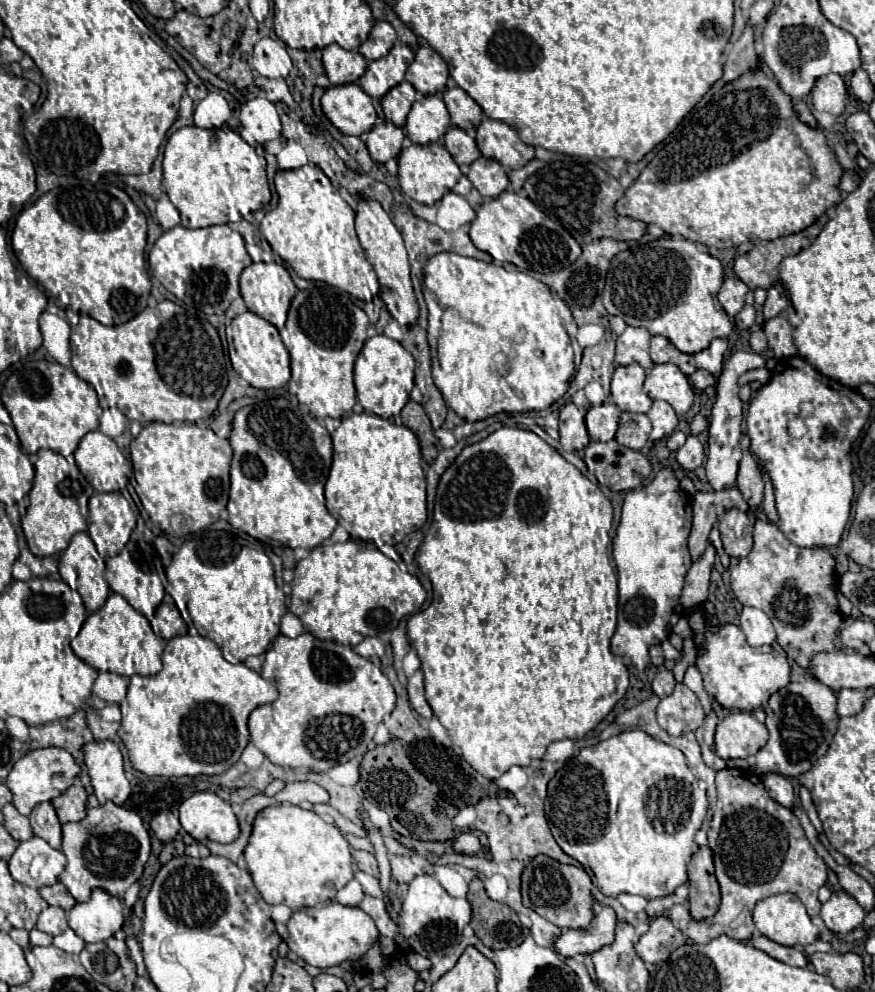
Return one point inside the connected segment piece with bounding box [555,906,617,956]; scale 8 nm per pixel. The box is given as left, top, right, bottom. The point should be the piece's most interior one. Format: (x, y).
(600, 933)

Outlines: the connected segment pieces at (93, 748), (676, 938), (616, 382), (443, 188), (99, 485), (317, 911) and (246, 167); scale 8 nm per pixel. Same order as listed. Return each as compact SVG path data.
M107 740L107 742L91 742L83 750L85 750L85 764L99 804L105 804L107 800L123 804L131 794L131 784L125 778L123 754L119 746Z
M659 916L651 920L649 930L639 938L635 950L643 962L659 964L665 962L685 942L687 936L677 930L667 916Z
M639 364L617 366L611 380L611 398L623 412L647 412L653 400L643 390L645 370Z
M433 142L429 146L421 146L421 144L411 144L409 148L403 148L399 154L399 184L405 196L409 196L415 202L421 204L435 204L437 200L441 200L449 190L453 190L453 186L457 184L457 180L461 178L461 170L455 164L455 160L451 158L451 154L445 150L443 144Z
M99 430L89 432L81 440L79 448L75 450L75 462L77 462L79 470L81 470L81 474L89 480L89 484L97 492L119 492L121 490L121 482L129 480L133 476L131 462L121 454L121 450L117 448L117 444L109 436L101 434Z
M337 902L319 904L313 908L295 910L289 924L289 938L293 942L293 952L311 966L329 968L339 966L345 960L359 960L377 940L379 932L371 916L367 916L361 908L341 906Z
M197 126L179 128L169 136L163 156L163 190L179 210L181 224L185 228L207 228L215 224L237 222L243 218L253 220L253 212L271 200L271 190L265 174L265 158L257 156L255 148L251 148L233 130L205 130Z

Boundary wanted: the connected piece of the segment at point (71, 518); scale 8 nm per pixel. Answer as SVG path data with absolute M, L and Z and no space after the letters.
M39 450L37 462L35 462L35 484L29 492L29 508L23 516L23 532L29 544L29 550L35 556L55 556L61 554L67 546L73 534L87 530L88 501L89 496L83 494L85 486L81 484L79 472L71 470L69 462L53 452L53 450Z

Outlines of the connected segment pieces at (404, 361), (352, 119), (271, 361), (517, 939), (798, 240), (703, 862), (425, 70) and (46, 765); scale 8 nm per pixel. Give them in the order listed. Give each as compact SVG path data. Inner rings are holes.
M385 334L369 338L355 360L355 388L359 404L381 418L397 416L409 400L413 388L413 370L413 356L397 340L391 340Z
M357 84L329 86L321 98L325 116L335 128L349 136L361 136L375 126L373 100Z
M253 312L239 314L237 318L233 318L231 326L227 328L227 342L233 370L251 386L261 390L271 390L271 388L281 388L289 382L291 378L289 352L283 346L277 328L267 320L259 318Z
M473 878L469 884L467 900L473 908L471 928L475 936L491 950L501 950L517 946L527 938L527 928L523 928L515 910L507 904L495 902L485 894L483 880Z
M823 214L815 224L805 228L803 232L781 236L771 242L759 242L755 244L747 254L735 258L735 274L751 288L769 288L773 282L779 280L777 268L785 256L793 256L799 250L807 248L825 228L827 214Z
M701 846L687 864L689 874L689 912L695 920L713 916L719 908L721 894L715 878L713 852L709 846Z
M419 46L415 60L409 64L405 80L421 94L437 94L447 88L449 70L445 60L429 46Z
M49 746L49 748L39 748L39 750L31 750L27 752L9 772L7 776L7 786L13 792L13 806L29 816L31 810L45 802L45 800L53 800L59 794L63 794L67 788L71 788L73 784L79 782L79 772L81 766L77 764L77 760L73 758L73 754L69 754L65 748L57 748L57 746Z

